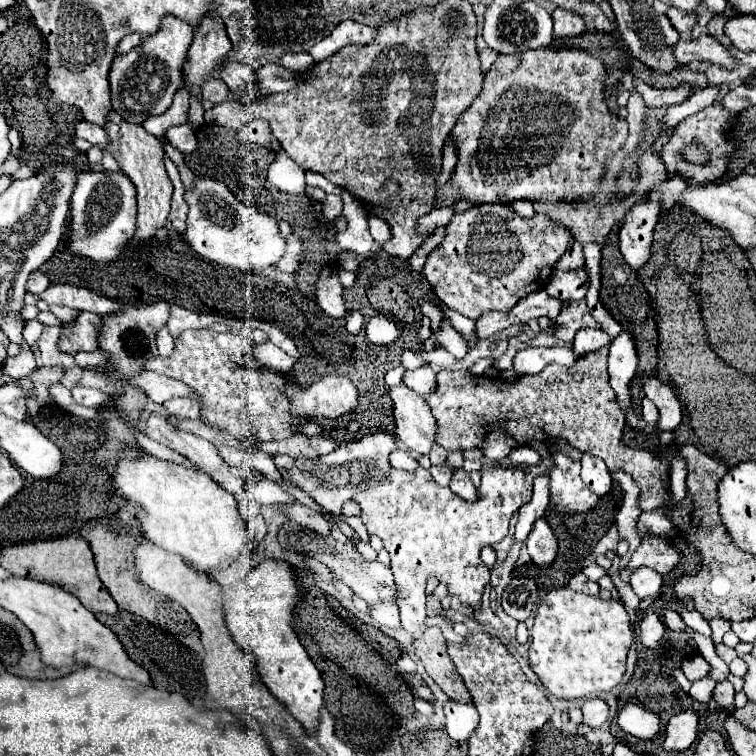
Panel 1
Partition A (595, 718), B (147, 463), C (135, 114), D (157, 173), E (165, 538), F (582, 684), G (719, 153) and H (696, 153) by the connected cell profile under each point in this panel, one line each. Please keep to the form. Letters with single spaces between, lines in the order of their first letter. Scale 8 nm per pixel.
A
B E
C
D
F
G
H

